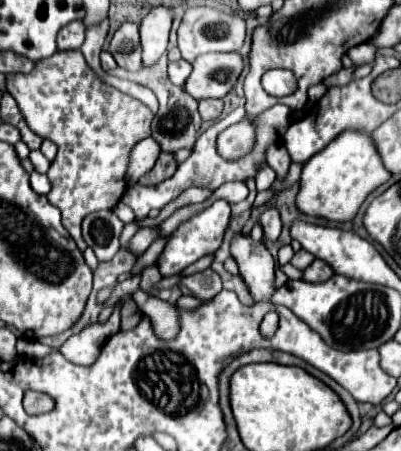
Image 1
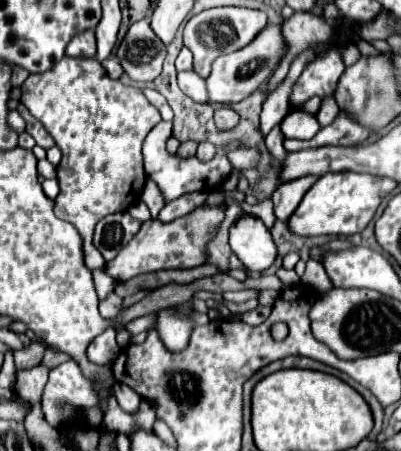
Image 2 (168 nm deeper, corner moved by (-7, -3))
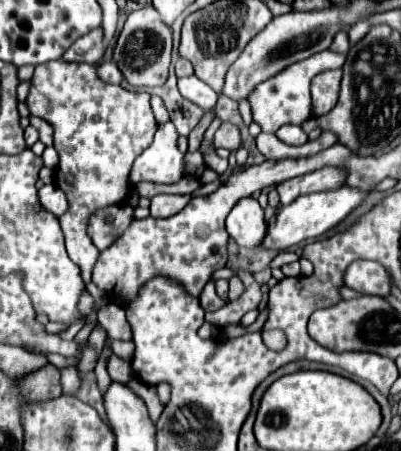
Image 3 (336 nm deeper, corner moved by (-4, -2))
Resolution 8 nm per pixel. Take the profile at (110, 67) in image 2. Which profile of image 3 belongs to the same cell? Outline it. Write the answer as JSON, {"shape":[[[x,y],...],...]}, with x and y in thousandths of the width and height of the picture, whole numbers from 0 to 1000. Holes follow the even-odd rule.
{"shape":[[[272,135],[272,140],[247,140],[247,144],[242,144],[242,162],[247,162],[247,171],[252,171],[262,184],[302,184],[302,175],[307,175],[302,157],[292,153],[292,144],[287,144],[282,135]]]}

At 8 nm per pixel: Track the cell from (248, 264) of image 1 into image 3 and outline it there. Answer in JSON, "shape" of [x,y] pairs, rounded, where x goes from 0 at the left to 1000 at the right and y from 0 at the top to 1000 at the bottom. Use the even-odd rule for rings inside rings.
{"shape":[[[601,441],[566,477],[566,517],[596,548],[636,552],[656,539],[666,521],[666,499],[656,490],[656,463],[641,441]]]}

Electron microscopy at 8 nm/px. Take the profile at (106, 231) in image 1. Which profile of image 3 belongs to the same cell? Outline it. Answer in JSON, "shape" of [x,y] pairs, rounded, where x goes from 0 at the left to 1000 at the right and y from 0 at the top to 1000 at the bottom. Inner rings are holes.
{"shape":[[[282,455],[272,463],[252,463],[252,472],[232,472],[222,490],[222,525],[232,543],[247,557],[277,548],[332,486],[337,481],[327,455]]]}

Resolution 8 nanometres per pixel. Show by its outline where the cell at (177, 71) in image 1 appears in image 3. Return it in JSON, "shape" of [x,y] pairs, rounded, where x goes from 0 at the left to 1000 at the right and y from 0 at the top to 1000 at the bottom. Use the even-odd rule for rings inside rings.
{"shape":[[[486,166],[451,171],[446,175],[446,202],[451,202],[451,211],[461,220],[481,224],[486,233],[496,233],[511,246],[521,246],[536,233],[536,224],[541,224],[541,206]]]}

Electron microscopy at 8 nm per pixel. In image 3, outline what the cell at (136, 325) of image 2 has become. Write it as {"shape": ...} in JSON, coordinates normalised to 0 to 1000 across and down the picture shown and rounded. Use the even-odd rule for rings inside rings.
{"shape":[[[272,672],[272,676],[257,676],[252,690],[247,690],[247,716],[267,729],[272,747],[292,747],[292,752],[307,752],[307,756],[327,756],[327,725],[312,707],[312,685],[287,676],[287,672]]]}

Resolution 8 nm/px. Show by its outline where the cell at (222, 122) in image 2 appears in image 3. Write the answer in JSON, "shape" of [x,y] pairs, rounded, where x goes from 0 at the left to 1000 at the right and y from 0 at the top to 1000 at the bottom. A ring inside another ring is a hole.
{"shape":[[[556,268],[551,282],[541,286],[536,295],[536,326],[561,326],[571,335],[591,330],[601,322],[601,299],[596,299],[596,282],[571,273],[571,268]]]}

